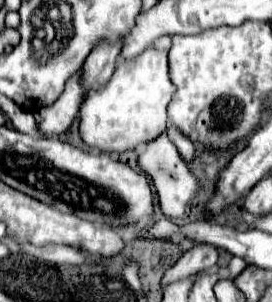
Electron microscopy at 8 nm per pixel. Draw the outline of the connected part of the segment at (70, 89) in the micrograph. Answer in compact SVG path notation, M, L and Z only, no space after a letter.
M77 71L73 73L73 77L69 77L69 81L65 83L65 91L51 107L35 111L41 131L49 133L49 137L67 131L69 125L75 121L83 99L85 99L85 87L81 85L81 71Z

